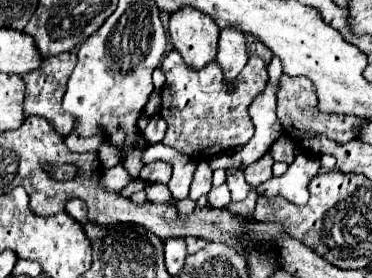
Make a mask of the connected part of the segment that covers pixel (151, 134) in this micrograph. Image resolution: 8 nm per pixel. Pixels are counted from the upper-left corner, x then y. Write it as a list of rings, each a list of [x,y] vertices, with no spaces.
[[[157,115],[150,118],[148,125],[143,132],[146,138],[150,140],[150,143],[155,145],[162,142],[166,129],[167,124],[165,120],[160,115]]]

